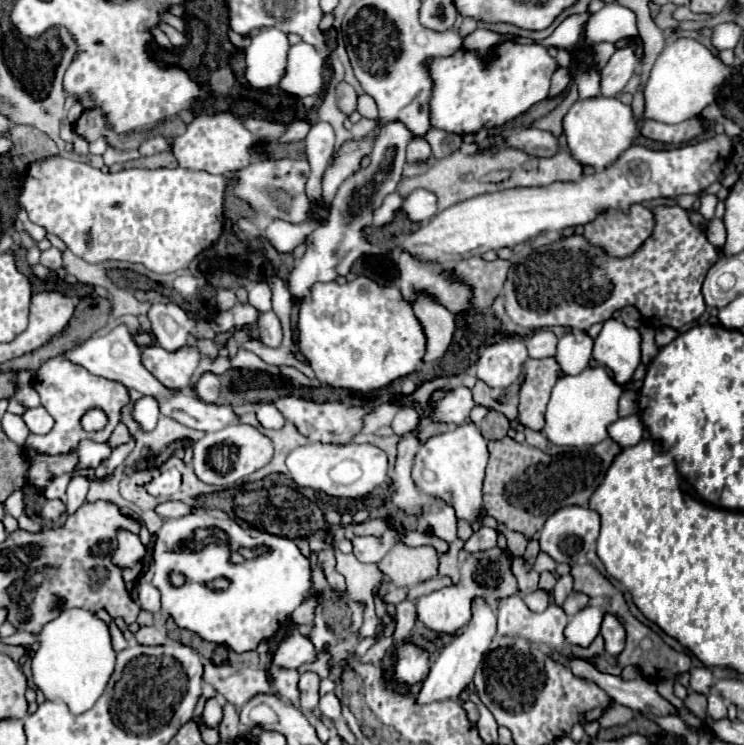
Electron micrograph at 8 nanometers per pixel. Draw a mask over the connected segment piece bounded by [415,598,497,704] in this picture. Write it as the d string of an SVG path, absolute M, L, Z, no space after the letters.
M477 598L473 602L473 618L471 622L465 626L465 630L457 636L451 638L449 646L445 646L439 656L435 658L433 666L431 666L431 672L429 672L429 678L421 684L417 696L415 696L415 702L419 704L431 704L431 702L439 702L439 700L447 700L447 698L457 698L459 692L463 692L471 680L473 680L473 674L483 658L483 652L487 650L487 646L491 644L493 636L495 636L495 628L497 626L497 618L495 618L495 610L491 604L487 604L485 600Z

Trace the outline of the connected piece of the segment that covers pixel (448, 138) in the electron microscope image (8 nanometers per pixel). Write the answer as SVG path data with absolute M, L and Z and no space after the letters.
M429 130L427 138L433 138L433 154L439 158L449 156L451 152L455 152L461 146L461 136L457 134L447 134L443 130Z

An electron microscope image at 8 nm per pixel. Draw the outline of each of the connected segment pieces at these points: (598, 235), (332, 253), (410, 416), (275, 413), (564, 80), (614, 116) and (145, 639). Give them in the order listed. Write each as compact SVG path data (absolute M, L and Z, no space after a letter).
M635 204L629 214L619 210L609 210L597 220L585 226L583 238L593 246L599 246L607 256L627 258L643 246L643 242L653 234L655 216L649 208Z
M375 120L375 124L379 128L379 134L369 156L371 164L365 170L357 170L341 184L335 200L331 202L329 218L307 236L307 252L289 276L289 292L295 300L305 298L311 284L315 282L331 282L339 274L349 274L351 264L359 256L371 252L371 244L365 240L363 228L369 226L371 210L375 210L387 194L395 192L397 182L401 180L401 170L405 166L405 148L413 138L413 134L401 122Z
M403 408L397 412L397 416L393 418L391 422L391 428L397 436L405 436L405 434L411 434L419 428L421 424L421 418L419 418L419 412L413 410L413 408Z
M262 403L257 406L257 420L261 422L263 428L269 428L269 430L279 430L279 428L285 426L283 414L273 403Z
M559 68L553 78L551 78L551 90L549 90L549 98L553 96L559 96L567 86L569 86L571 78L569 78L569 72L565 68Z
M595 96L589 100L577 100L563 120L563 132L567 136L567 146L571 156L581 166L591 168L605 168L613 164L627 148L635 144L639 132L639 118L635 118L631 106L623 104L617 98Z
M145 626L145 628L139 628L135 638L143 646L161 646L163 638L167 638L167 636L161 630L157 630L155 626Z

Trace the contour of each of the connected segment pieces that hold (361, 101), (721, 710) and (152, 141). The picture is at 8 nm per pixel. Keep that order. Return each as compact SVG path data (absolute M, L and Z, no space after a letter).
M361 94L361 96L357 98L357 112L359 112L361 116L365 116L365 118L371 118L371 120L375 120L375 118L379 116L375 100L373 100L371 96L367 96L367 94Z
M709 692L709 696L707 696L707 714L711 714L713 720L727 716L727 706L717 692Z
M161 134L147 138L147 140L139 146L139 152L141 152L143 156L151 156L151 154L157 154L157 152L163 152L163 150L169 150L169 140L167 140L165 136L161 136Z

